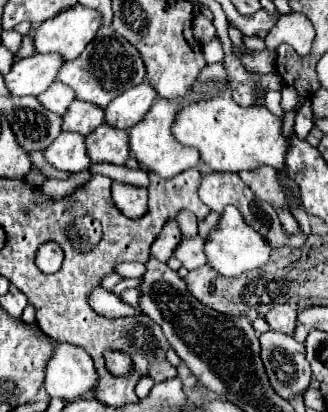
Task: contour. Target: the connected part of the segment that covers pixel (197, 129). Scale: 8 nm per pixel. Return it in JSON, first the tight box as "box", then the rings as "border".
{"box":[172,96,288,172],"border":[[[214,96],[196,100],[178,110],[172,124],[174,138],[200,152],[200,160],[214,172],[242,172],[256,170],[264,164],[284,168],[288,138],[282,136],[282,118],[274,116],[266,106],[238,106],[228,96]]]}

